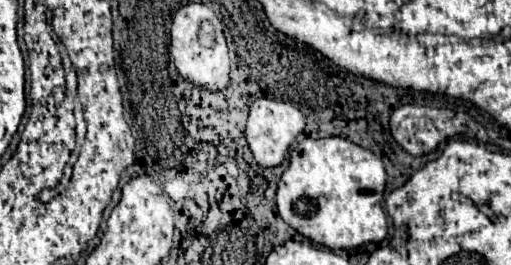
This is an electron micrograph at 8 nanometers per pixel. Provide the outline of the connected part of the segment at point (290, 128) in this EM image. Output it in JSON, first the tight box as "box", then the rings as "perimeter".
{"box":[245,98,305,168],"perimeter":[[[257,98],[251,104],[245,138],[255,156],[255,162],[263,168],[275,168],[285,160],[285,154],[287,154],[291,142],[303,132],[303,128],[305,128],[305,118],[295,106],[291,106],[287,102],[279,102],[279,100]]]}

